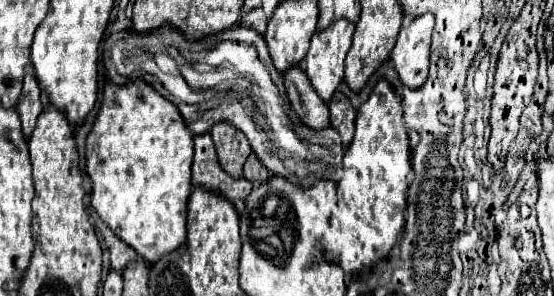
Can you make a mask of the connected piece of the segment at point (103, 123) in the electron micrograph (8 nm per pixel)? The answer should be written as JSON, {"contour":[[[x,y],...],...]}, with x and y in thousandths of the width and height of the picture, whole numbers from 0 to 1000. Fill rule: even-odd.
{"contour":[[[197,284],[208,345],[186,345],[164,446],[157,453],[157,588],[168,615],[164,696],[179,736],[251,865],[283,885],[287,865],[319,845],[334,818],[338,669],[345,655],[348,459],[323,372],[269,284]]]}

